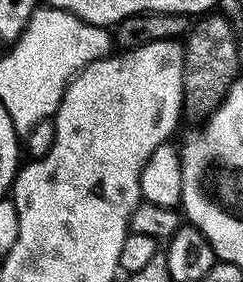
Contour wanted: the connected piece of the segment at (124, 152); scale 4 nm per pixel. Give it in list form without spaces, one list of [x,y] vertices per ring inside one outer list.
[[[179,40],[171,41],[151,41],[137,49],[117,52],[115,55],[101,57],[99,61],[91,61],[86,68],[81,69],[75,77],[68,83],[68,90],[62,95],[60,105],[56,108],[54,118],[54,135],[82,135],[82,145],[86,149],[90,149],[94,155],[100,155],[100,163],[102,163],[102,179],[108,181],[106,187],[110,189],[120,189],[122,195],[140,195],[140,173],[146,167],[146,163],[150,159],[150,155],[159,147],[169,140],[168,136],[176,129],[176,124],[182,118],[182,110],[184,108],[184,46]]]

